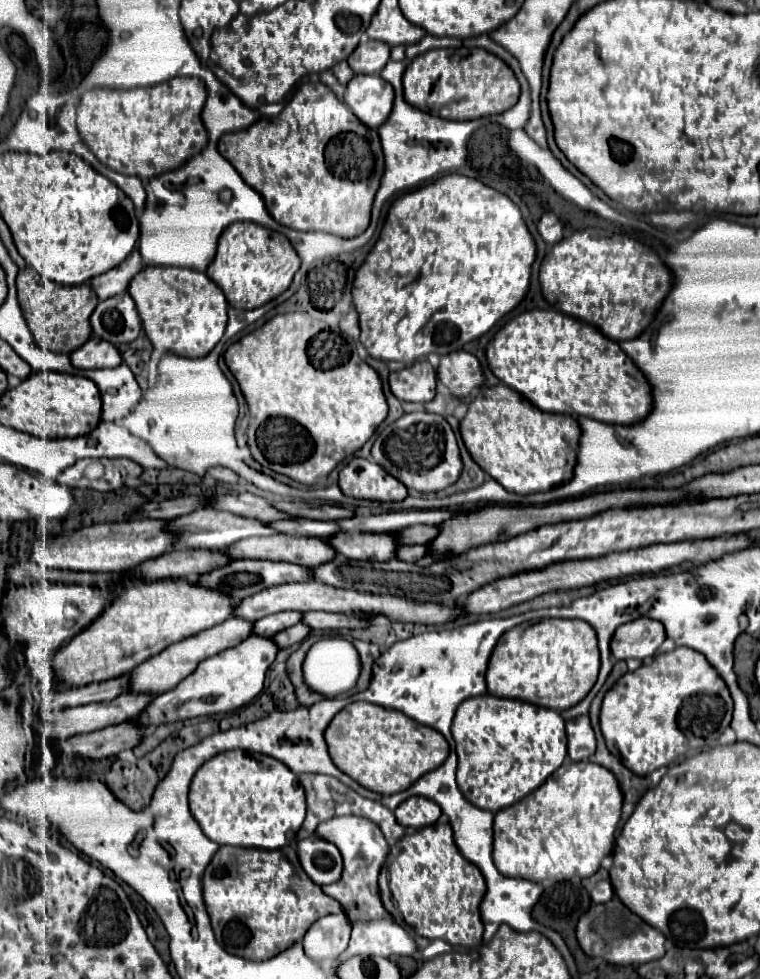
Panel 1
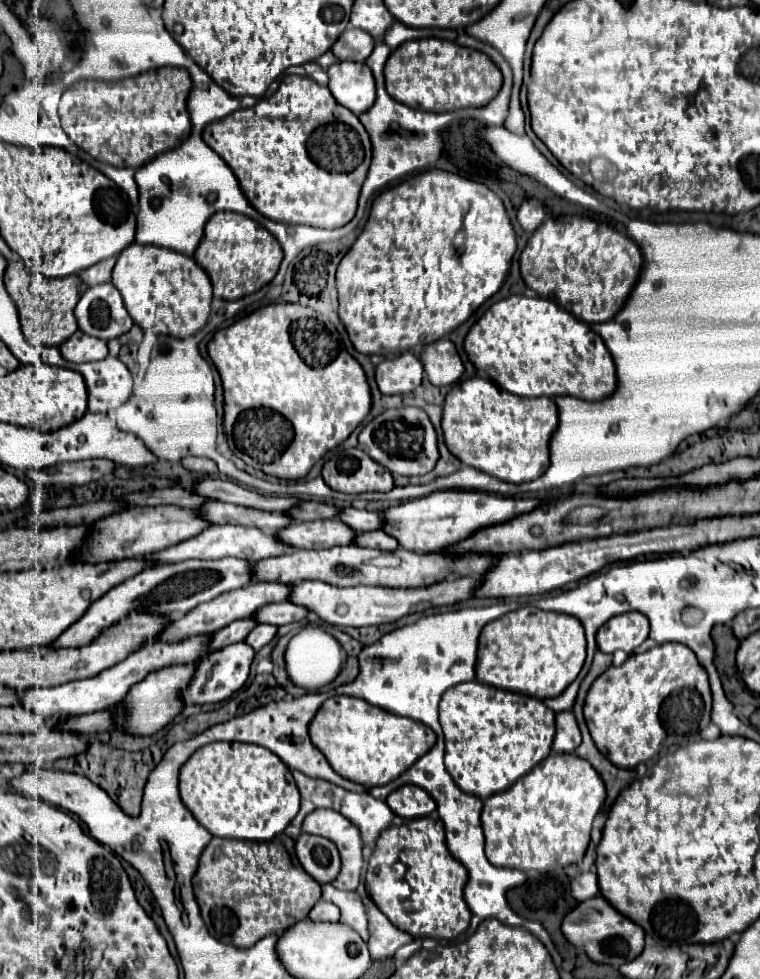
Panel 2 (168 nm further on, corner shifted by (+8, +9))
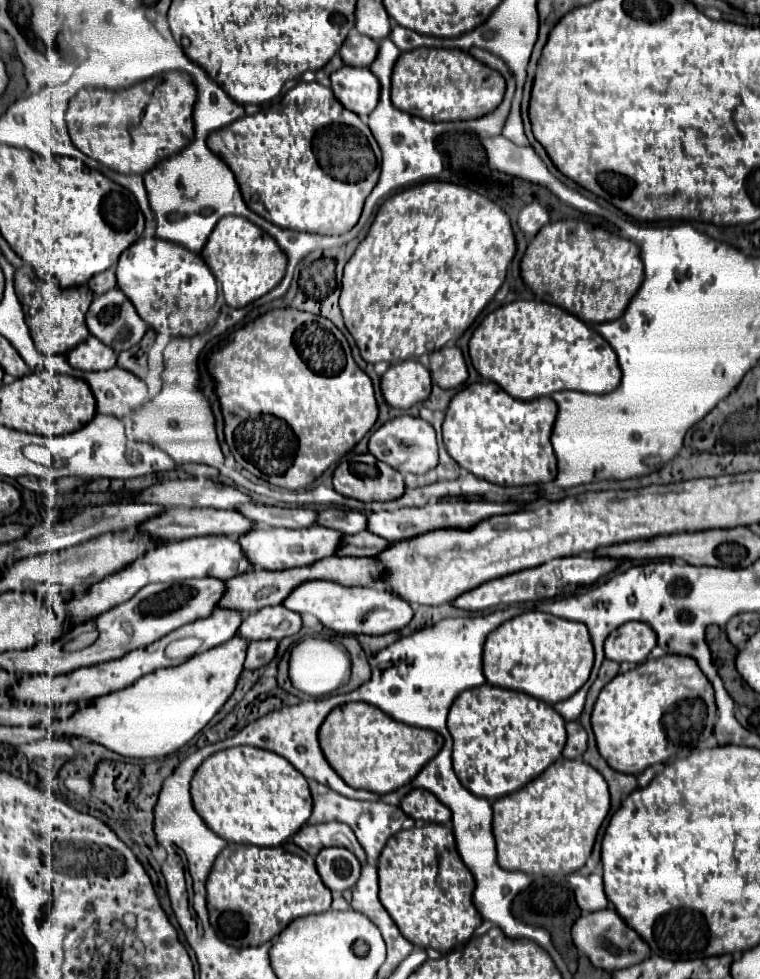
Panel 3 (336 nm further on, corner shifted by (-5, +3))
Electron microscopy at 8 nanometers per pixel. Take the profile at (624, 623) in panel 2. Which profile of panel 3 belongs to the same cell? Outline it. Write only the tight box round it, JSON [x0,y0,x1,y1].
[604,622,656,662]

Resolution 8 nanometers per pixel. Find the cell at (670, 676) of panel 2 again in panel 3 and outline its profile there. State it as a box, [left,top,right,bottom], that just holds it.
[592,654,714,776]

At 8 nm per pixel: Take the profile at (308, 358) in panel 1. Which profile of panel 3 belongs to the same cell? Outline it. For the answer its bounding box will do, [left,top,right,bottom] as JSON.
[208,308,378,490]

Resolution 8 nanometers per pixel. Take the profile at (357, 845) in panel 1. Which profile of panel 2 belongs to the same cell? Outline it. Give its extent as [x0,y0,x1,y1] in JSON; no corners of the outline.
[301,808,365,892]

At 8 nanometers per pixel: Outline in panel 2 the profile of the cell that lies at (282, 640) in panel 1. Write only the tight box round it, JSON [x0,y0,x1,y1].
[245,624,277,652]

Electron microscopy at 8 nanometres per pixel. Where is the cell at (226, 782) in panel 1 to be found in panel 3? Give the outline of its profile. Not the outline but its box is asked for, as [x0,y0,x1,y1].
[192,746,312,846]

